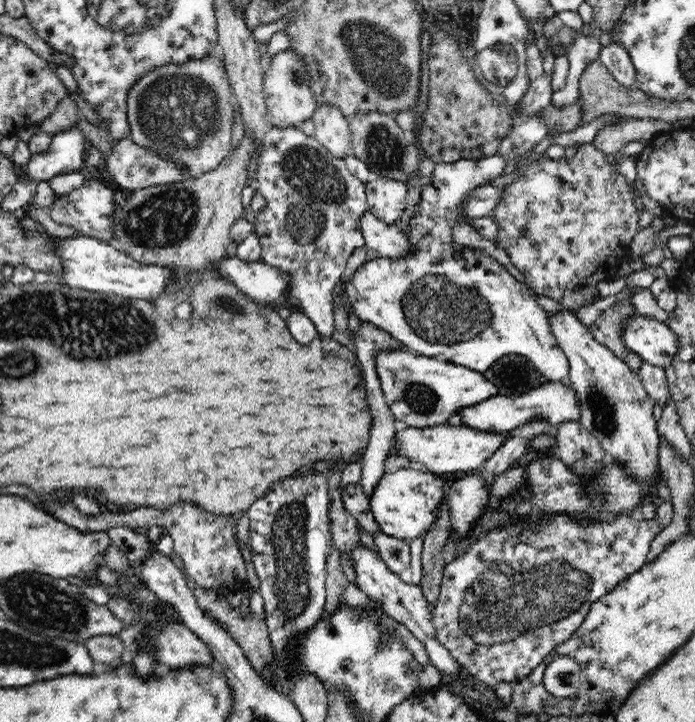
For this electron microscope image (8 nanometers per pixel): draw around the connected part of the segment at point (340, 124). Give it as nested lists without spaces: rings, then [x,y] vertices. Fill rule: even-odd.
[[[321,104],[312,116],[315,139],[321,142],[329,151],[344,159],[353,154],[351,145],[351,127],[344,113],[334,105]]]

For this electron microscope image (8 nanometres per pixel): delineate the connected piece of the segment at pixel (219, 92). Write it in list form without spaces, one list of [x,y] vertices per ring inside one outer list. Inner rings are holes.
[[[219,51],[184,64],[168,63],[142,75],[129,90],[129,137],[140,146],[181,164],[192,177],[211,172],[230,154],[235,98],[229,94],[224,61]]]

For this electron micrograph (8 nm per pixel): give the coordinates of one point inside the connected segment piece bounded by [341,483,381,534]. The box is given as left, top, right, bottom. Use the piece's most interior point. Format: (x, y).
(354, 499)

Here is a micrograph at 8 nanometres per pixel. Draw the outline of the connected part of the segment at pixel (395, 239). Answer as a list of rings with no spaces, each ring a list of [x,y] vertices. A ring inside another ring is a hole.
[[[369,211],[361,216],[359,229],[366,241],[366,248],[374,256],[400,258],[414,248],[408,241],[408,234],[403,233],[399,226],[388,224]]]

